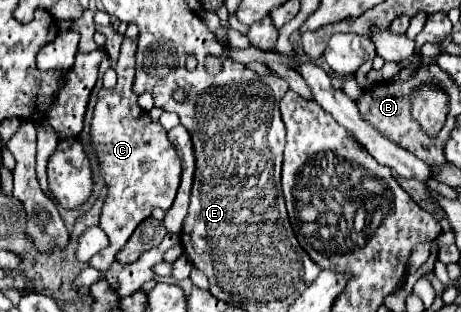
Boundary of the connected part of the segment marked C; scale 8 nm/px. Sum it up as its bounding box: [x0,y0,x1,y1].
[91,38,181,270]

